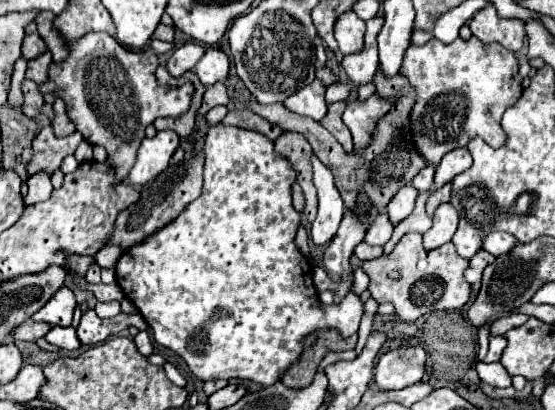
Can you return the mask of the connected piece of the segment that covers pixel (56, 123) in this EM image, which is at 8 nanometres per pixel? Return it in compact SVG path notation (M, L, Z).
M60 99L54 101L54 121L52 121L52 129L54 129L54 133L58 137L64 137L64 135L70 135L70 133L76 131L74 123L68 119L64 101L60 101Z

